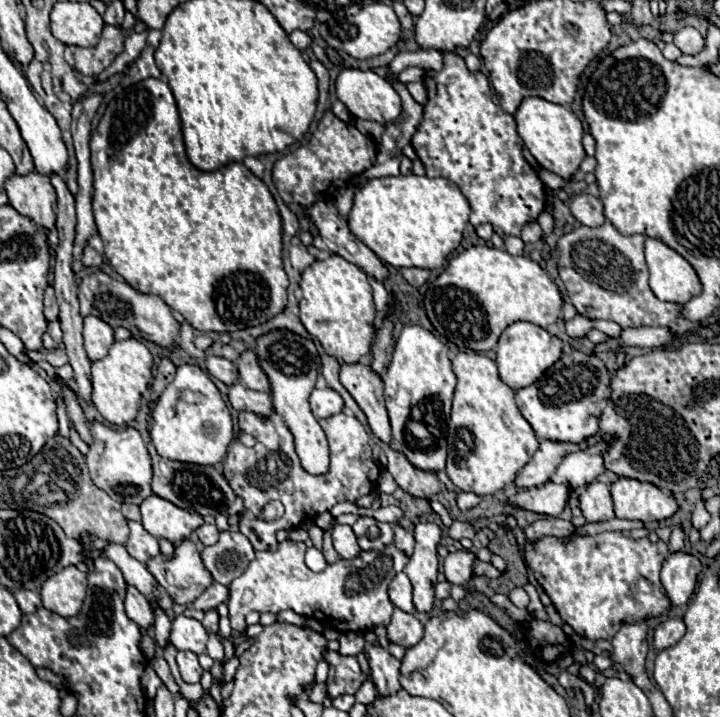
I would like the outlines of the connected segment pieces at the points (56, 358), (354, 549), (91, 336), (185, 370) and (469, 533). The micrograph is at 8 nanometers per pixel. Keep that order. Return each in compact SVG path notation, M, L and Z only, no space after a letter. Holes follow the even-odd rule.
M51 324L52 328L52 334L51 337L53 337L56 346L52 352L48 352L48 354L40 354L40 352L26 352L34 362L40 362L40 360L46 360L46 362L50 362L52 366L64 366L65 364L69 363L68 356L66 354L65 346L62 341L63 339L63 332L60 328L60 325L57 324ZM53 331L56 331L56 333L53 333Z
M334 526L332 530L332 542L336 552L340 554L340 558L356 558L362 550L356 542L356 534L352 532L350 526Z
M96 316L84 318L84 346L90 360L100 360L108 354L108 348L114 344L114 330L110 324Z
M184 364L178 368L174 380L154 400L150 410L150 438L158 454L168 460L186 464L218 464L224 460L226 450L234 438L232 416L206 372L196 364Z
M454 520L452 524L450 524L450 528L448 528L448 534L450 534L450 538L454 538L454 540L462 540L462 538L474 538L474 528L472 528L472 524L470 522L460 522L460 520Z

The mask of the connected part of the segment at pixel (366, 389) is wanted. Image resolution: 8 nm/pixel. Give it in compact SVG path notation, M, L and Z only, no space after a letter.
M354 362L354 364L340 364L340 382L342 386L352 394L352 398L358 402L358 406L364 410L368 424L372 432L384 440L392 442L390 436L390 420L384 406L384 382L372 368Z

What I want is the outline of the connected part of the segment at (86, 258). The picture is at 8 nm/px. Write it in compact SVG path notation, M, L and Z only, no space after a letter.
M88 246L88 248L84 248L82 262L84 262L86 268L90 268L90 266L104 266L104 264L106 264L106 258L104 258L100 252L96 252L94 248Z

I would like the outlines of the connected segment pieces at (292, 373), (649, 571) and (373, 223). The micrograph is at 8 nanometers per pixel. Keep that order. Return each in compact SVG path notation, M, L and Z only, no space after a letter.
M272 330L256 338L256 356L258 356L262 370L266 372L270 380L270 394L272 394L274 410L284 418L286 426L290 428L302 466L310 474L326 474L328 452L330 452L328 440L308 404L310 392L314 390L314 384L316 384L318 368L320 368L320 356L318 356L314 342L290 330Z
M602 532L596 536L568 538L568 540L546 536L538 542L526 544L526 560L534 570L538 584L550 596L562 620L570 624L576 634L590 640L598 640L598 638L612 640L622 624L630 624L646 618L658 618L672 608L664 592L664 586L660 584L660 568L666 556L668 556L666 542L658 540L652 544L648 538L632 540L622 532Z
M408 174L372 178L358 186L348 214L348 226L386 264L394 268L416 266L434 270L460 244L468 216L470 204L456 184L444 178Z

